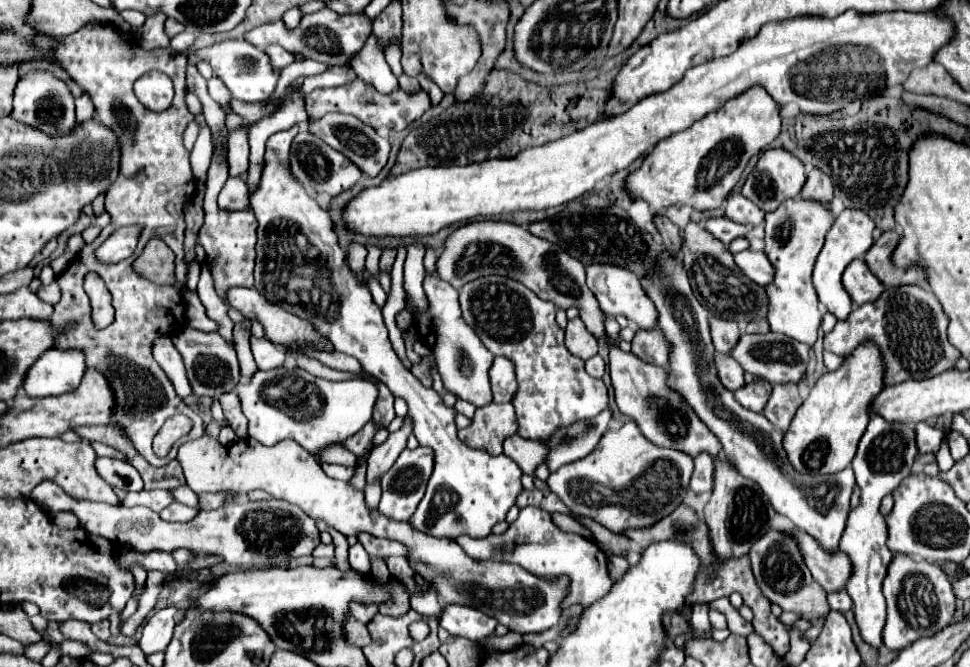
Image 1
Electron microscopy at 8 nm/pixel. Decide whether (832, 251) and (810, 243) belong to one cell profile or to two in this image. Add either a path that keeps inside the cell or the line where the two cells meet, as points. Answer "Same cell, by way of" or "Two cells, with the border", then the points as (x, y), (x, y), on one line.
Two cells, with the border (824, 312), (822, 307), (820, 307), (819, 299), (813, 286), (812, 273), (813, 266), (824, 246), (826, 235), (830, 227), (832, 227), (836, 213)

